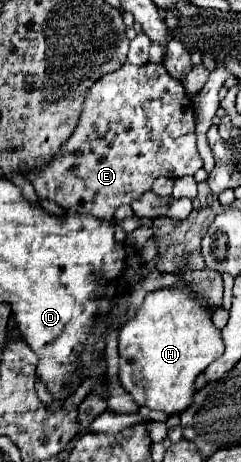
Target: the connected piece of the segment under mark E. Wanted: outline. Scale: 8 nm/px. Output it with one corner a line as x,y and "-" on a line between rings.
126,62
126,64
122,64
116,72
110,72
110,74
106,74
106,76
102,76
102,78
90,88
90,92
88,92
88,96
86,96
86,102
82,104
80,122
78,122
76,130
72,132
72,136
66,140
64,148
60,148
60,150
54,154
54,158
48,162
48,166
44,166
44,168
26,168
26,176
28,176
28,180
32,182
32,186
34,186
36,194
38,194
38,198
52,200
52,202
56,202
56,204
62,206
62,208
74,208
74,210
80,212
80,214
92,214
92,216
96,216
96,218
100,218
100,220
112,220
114,210
116,210
118,206
122,206
122,204
132,204
134,200
138,200
142,194
146,194
146,192
152,188
152,182
154,182
156,178
160,178
160,176
164,176
164,178
192,176
192,174
196,174
196,170
200,170
200,168
202,168
202,158
200,158
200,154
198,154
198,150
196,150
194,104
192,104
192,100
186,96
184,88
182,88
182,82
180,82
180,80
174,80
174,78
166,72
164,64
150,64
150,62
148,62
148,64
136,66
136,64

